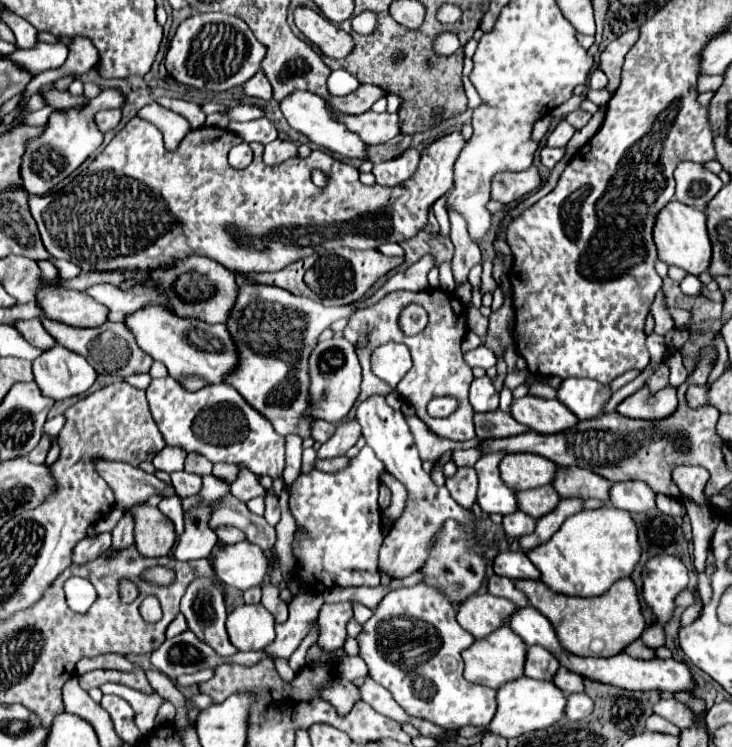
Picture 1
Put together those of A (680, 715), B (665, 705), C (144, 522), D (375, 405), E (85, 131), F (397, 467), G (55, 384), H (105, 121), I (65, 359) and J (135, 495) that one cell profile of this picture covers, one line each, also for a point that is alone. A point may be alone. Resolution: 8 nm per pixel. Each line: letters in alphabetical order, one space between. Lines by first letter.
A B
C
D F
E
G I
H
J

